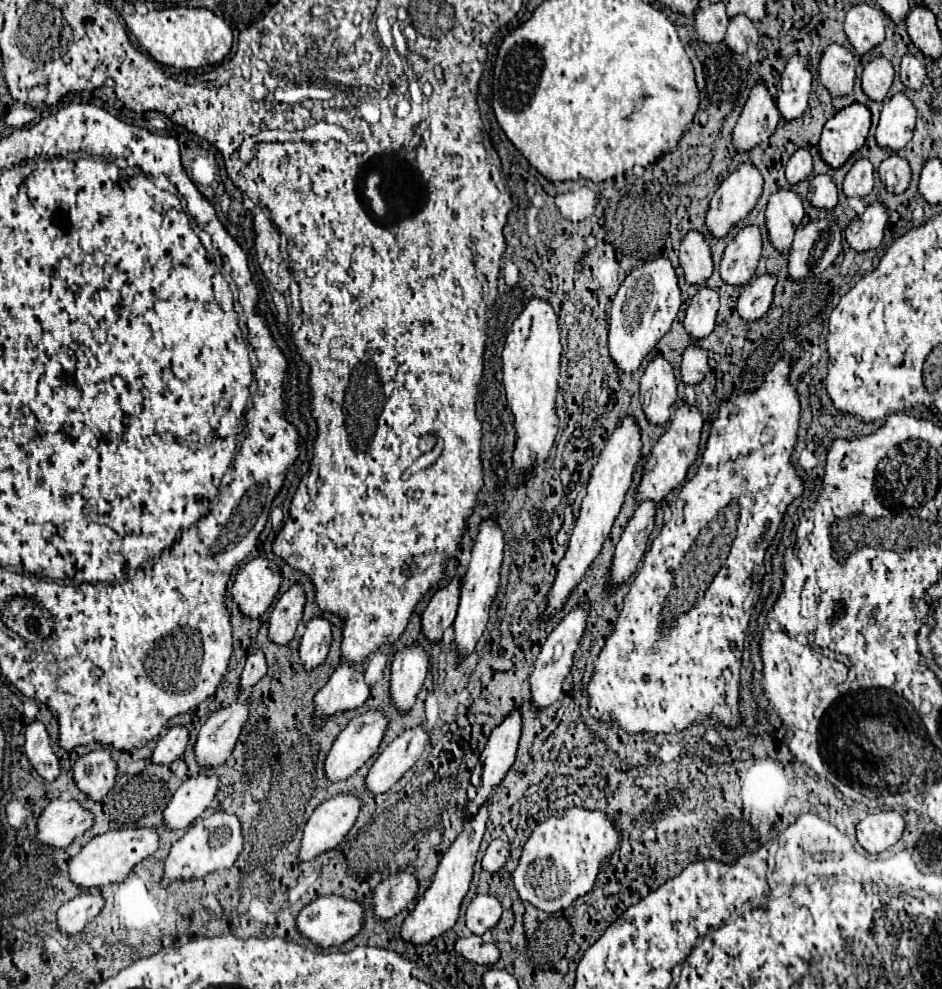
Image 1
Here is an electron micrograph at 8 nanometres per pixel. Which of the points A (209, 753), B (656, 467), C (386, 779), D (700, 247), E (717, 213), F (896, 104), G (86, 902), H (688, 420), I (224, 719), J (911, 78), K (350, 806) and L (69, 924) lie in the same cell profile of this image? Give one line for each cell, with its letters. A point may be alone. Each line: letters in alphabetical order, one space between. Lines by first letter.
A I
B H
C
D
E
F
G L
J
K

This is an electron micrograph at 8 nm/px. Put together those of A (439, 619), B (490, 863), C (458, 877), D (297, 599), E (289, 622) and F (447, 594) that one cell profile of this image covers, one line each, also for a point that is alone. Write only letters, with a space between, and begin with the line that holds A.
A F
B
C
D E

